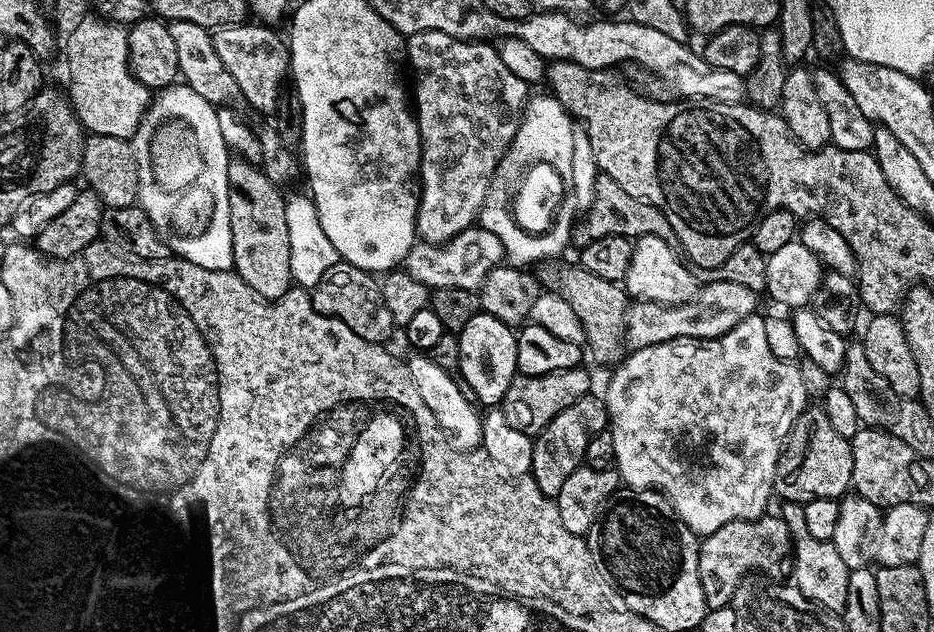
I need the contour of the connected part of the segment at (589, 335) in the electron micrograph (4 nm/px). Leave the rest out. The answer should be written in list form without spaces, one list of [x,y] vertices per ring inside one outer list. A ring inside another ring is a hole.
[[[573,266],[557,274],[554,288],[562,298],[566,298],[566,302],[570,302],[570,306],[574,306],[574,314],[578,314],[584,326],[584,339],[590,356],[607,366],[619,364],[626,352],[624,331],[630,307],[630,297],[623,287],[615,280],[598,278],[598,274],[590,274],[590,270]]]

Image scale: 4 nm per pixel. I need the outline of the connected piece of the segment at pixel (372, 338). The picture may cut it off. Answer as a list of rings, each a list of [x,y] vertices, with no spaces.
[[[339,262],[326,270],[321,281],[310,289],[312,305],[314,310],[318,310],[318,314],[346,322],[346,326],[350,326],[350,330],[354,330],[358,338],[366,338],[366,342],[384,344],[391,338],[394,325],[380,285],[381,281],[373,273],[353,264]]]

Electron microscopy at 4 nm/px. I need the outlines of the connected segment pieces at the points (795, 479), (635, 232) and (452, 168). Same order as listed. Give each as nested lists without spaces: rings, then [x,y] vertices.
[[[809,406],[805,408],[804,412],[794,422],[792,427],[792,433],[789,434],[788,439],[784,441],[784,449],[780,452],[778,458],[778,466],[774,470],[774,492],[777,497],[781,496],[781,501],[789,504],[809,504],[814,502],[818,498],[830,498],[831,500],[840,500],[852,488],[852,475],[854,474],[854,454],[852,453],[852,442],[851,439],[842,434],[838,434],[838,430],[834,430],[834,426],[830,426],[830,418],[826,418],[823,407],[820,406]]]
[[[601,174],[596,179],[594,202],[590,202],[590,206],[583,213],[583,216],[584,221],[580,225],[577,223],[571,229],[571,243],[577,249],[590,246],[590,242],[598,242],[598,238],[606,238],[607,236],[635,238],[654,234],[658,238],[662,238],[662,242],[666,242],[666,246],[670,246],[670,250],[674,250],[674,254],[684,256],[682,246],[678,242],[678,234],[674,234],[670,222],[666,222],[666,214],[659,212],[652,204],[634,198],[634,194],[626,194],[626,190],[622,190],[622,186],[618,186],[618,182],[614,182],[614,178],[609,176]]]
[[[419,32],[406,40],[406,64],[416,79],[414,111],[420,131],[420,205],[416,215],[416,235],[426,244],[444,244],[462,230],[477,223],[485,204],[496,167],[506,154],[516,131],[530,88],[498,58],[495,47],[488,42],[459,40],[441,32]]]

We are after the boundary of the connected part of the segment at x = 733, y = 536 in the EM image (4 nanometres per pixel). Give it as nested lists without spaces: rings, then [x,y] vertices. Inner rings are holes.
[[[765,514],[757,520],[726,522],[726,526],[718,526],[718,530],[700,540],[698,578],[709,609],[729,607],[741,584],[759,568],[764,568],[768,578],[783,577],[780,576],[783,572],[785,575],[792,559],[792,535],[787,522],[779,515],[772,515]]]

